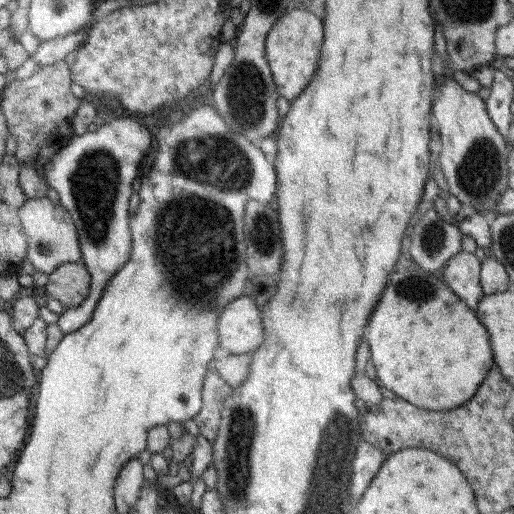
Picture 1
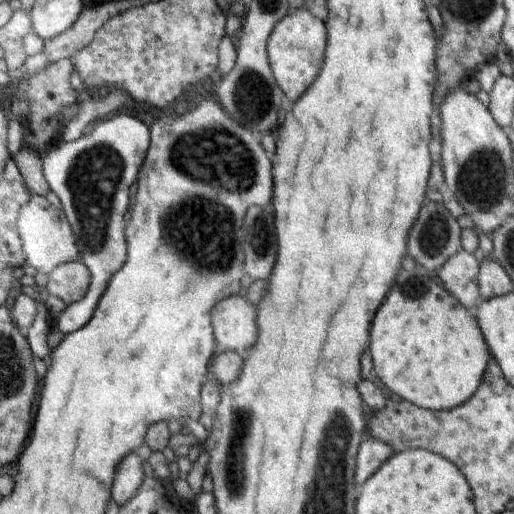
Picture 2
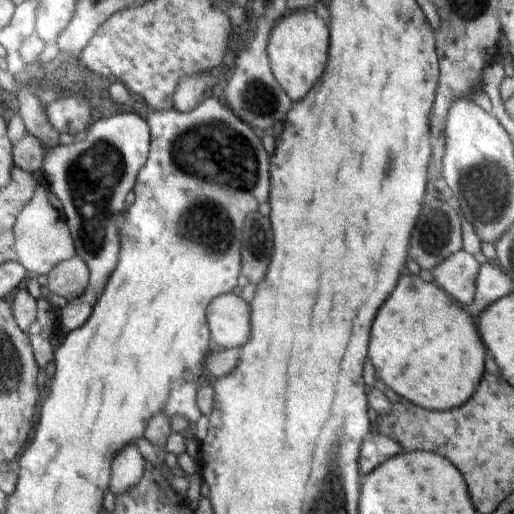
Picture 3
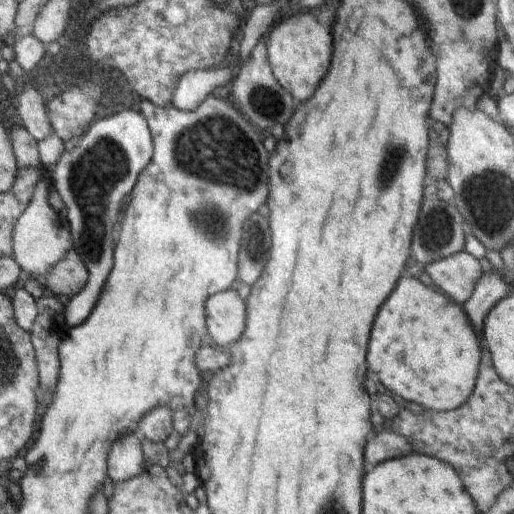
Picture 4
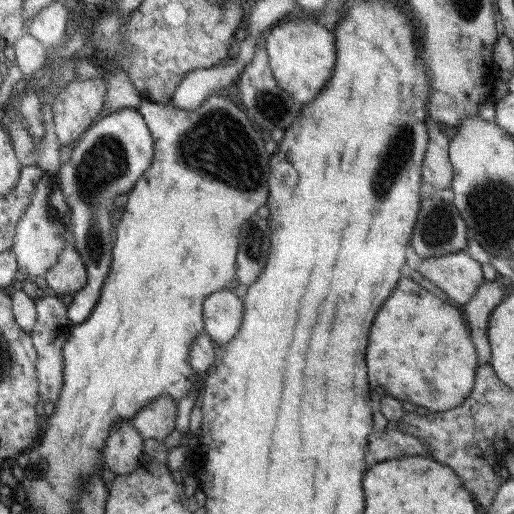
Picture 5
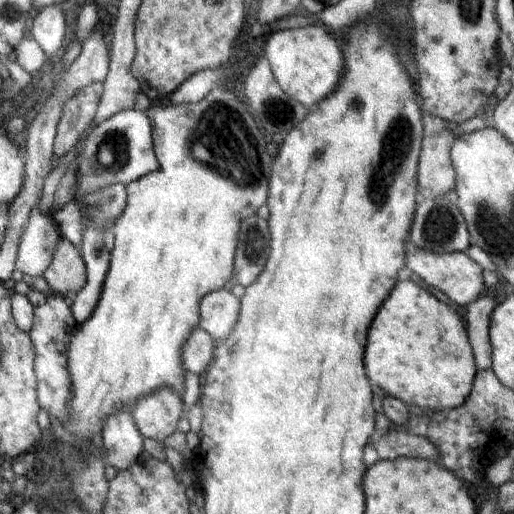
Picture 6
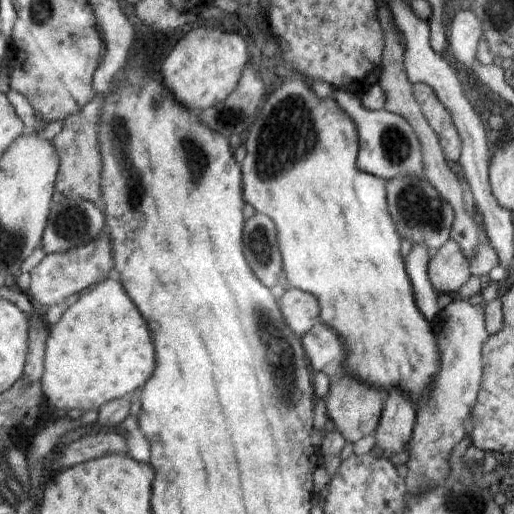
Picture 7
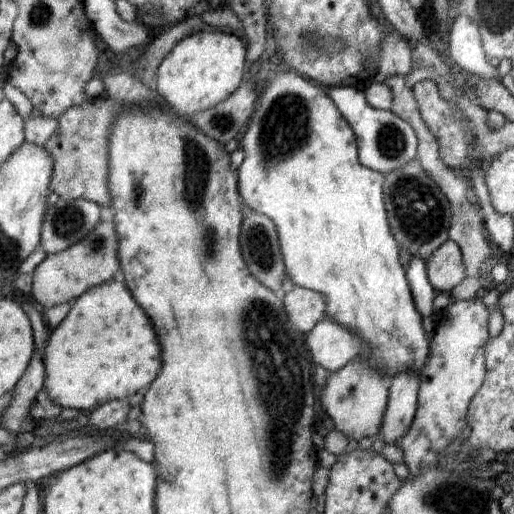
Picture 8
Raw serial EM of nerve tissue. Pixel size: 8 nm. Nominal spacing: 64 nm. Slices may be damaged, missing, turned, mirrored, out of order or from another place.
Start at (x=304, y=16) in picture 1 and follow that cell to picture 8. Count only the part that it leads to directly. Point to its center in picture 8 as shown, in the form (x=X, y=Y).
(x=199, y=73)

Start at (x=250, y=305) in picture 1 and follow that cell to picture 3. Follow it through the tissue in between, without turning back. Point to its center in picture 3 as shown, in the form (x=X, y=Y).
(x=229, y=315)

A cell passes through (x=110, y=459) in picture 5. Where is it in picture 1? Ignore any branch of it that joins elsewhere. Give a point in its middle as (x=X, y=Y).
(x=128, y=488)

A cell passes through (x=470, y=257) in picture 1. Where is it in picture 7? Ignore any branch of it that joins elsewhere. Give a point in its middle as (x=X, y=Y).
(x=58, y=276)

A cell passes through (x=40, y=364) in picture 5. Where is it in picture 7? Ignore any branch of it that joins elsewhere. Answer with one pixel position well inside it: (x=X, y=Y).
(x=460, y=330)

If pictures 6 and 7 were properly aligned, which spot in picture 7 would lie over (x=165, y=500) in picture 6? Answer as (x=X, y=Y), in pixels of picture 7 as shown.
(x=348, y=500)

